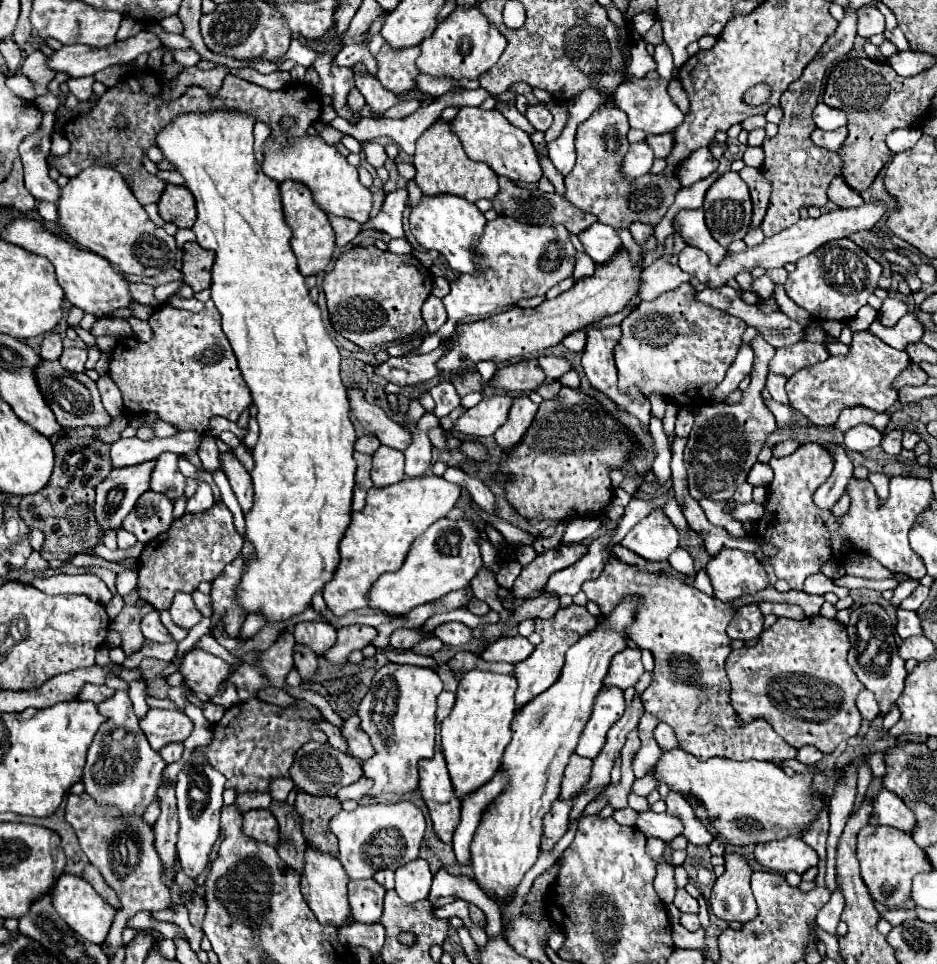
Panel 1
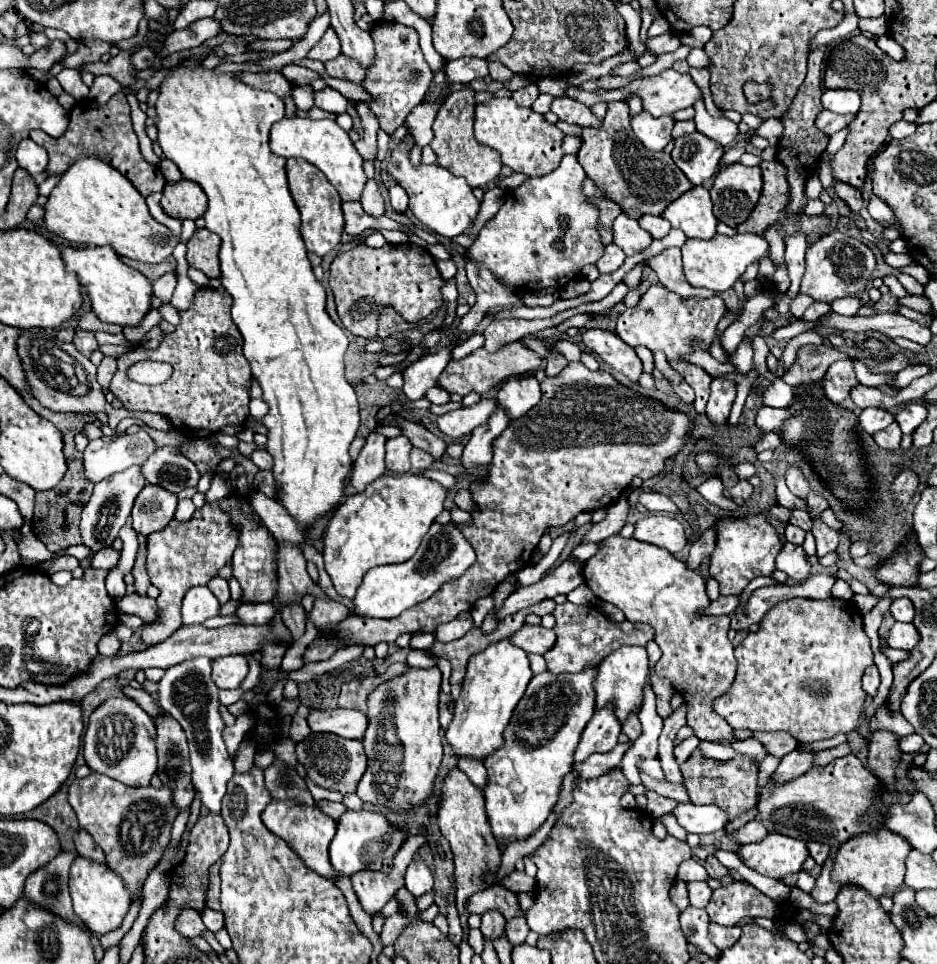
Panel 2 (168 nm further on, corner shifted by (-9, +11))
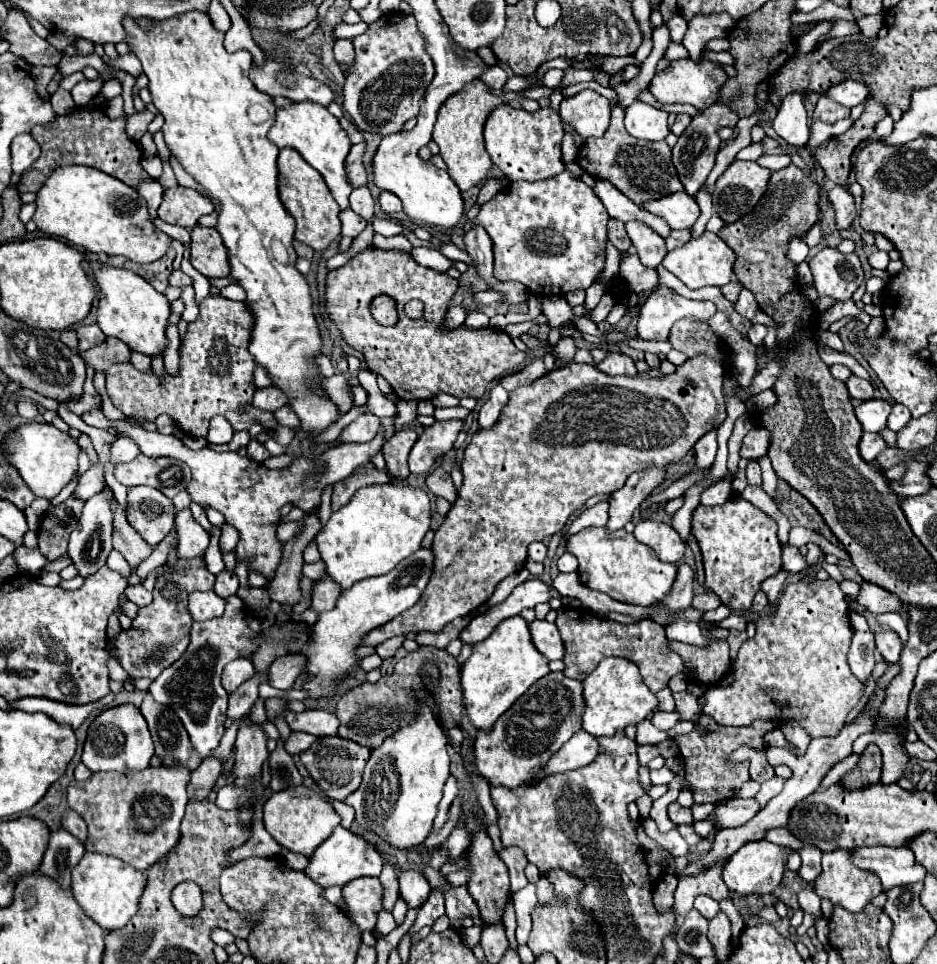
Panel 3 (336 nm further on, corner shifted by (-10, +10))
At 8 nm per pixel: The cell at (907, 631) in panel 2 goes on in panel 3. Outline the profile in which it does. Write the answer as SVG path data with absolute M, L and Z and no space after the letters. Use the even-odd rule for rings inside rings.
M884 630L876 634L876 648L888 662L896 664L902 652L902 640L894 630Z

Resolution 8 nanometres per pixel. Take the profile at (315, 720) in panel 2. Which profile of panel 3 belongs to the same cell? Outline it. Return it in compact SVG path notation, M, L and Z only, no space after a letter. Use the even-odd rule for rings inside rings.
M304 710L302 714L286 712L284 716L292 730L308 732L314 736L328 736L328 734L332 736L340 728L340 720L336 718L336 714L326 710Z

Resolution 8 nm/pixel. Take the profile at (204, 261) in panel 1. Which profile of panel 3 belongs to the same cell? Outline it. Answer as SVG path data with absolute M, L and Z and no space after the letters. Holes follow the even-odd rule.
M194 226L190 232L190 262L206 278L224 278L230 274L228 254L216 228Z

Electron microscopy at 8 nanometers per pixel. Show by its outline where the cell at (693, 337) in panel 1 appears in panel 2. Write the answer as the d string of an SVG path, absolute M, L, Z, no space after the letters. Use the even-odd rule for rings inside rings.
M651 285L643 295L637 307L625 309L617 321L617 335L631 347L645 345L647 349L663 349L667 359L679 359L681 353L691 353L693 339L703 341L709 349L715 339L715 327L719 319L727 313L725 303L719 295L709 299L705 297L679 297L677 293L667 291L661 285Z

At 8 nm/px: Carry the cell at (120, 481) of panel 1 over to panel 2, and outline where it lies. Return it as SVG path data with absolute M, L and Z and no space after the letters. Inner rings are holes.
M129 467L117 475L111 475L109 479L103 479L101 483L95 483L93 495L89 499L89 503L83 507L81 511L81 521L79 521L79 529L81 529L81 539L83 545L91 549L91 555L87 559L81 561L81 567L87 569L91 567L91 559L97 551L111 547L111 543L117 539L119 529L123 527L123 523L129 519L131 515L131 507L133 501L137 497L137 493L141 491L141 487L145 487L145 479L141 479L141 471L139 467Z

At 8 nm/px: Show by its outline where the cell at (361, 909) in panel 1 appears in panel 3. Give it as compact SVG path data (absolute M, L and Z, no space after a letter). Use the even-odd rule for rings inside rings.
M358 878L344 886L344 900L348 904L346 914L358 924L362 932L372 930L376 926L376 914L382 910L382 896L384 896L384 886L378 878Z

